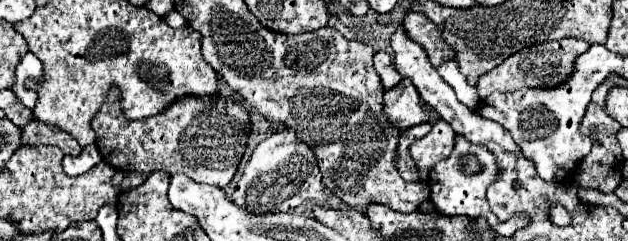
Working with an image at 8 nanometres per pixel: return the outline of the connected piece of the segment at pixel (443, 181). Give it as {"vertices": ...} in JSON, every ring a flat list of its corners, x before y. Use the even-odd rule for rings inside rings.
{"vertices":[[458,135,452,155,446,161,440,161,428,175,428,185,432,191,430,201,434,203,436,211,442,215,466,215,466,217,484,215,492,225,492,211,490,211,490,205,486,203,486,187,492,183,492,179,496,179,496,165,494,165,492,153,484,151,484,147,468,147,466,139],[468,155,472,155,482,165,482,171,478,173,464,171,464,161]]}

